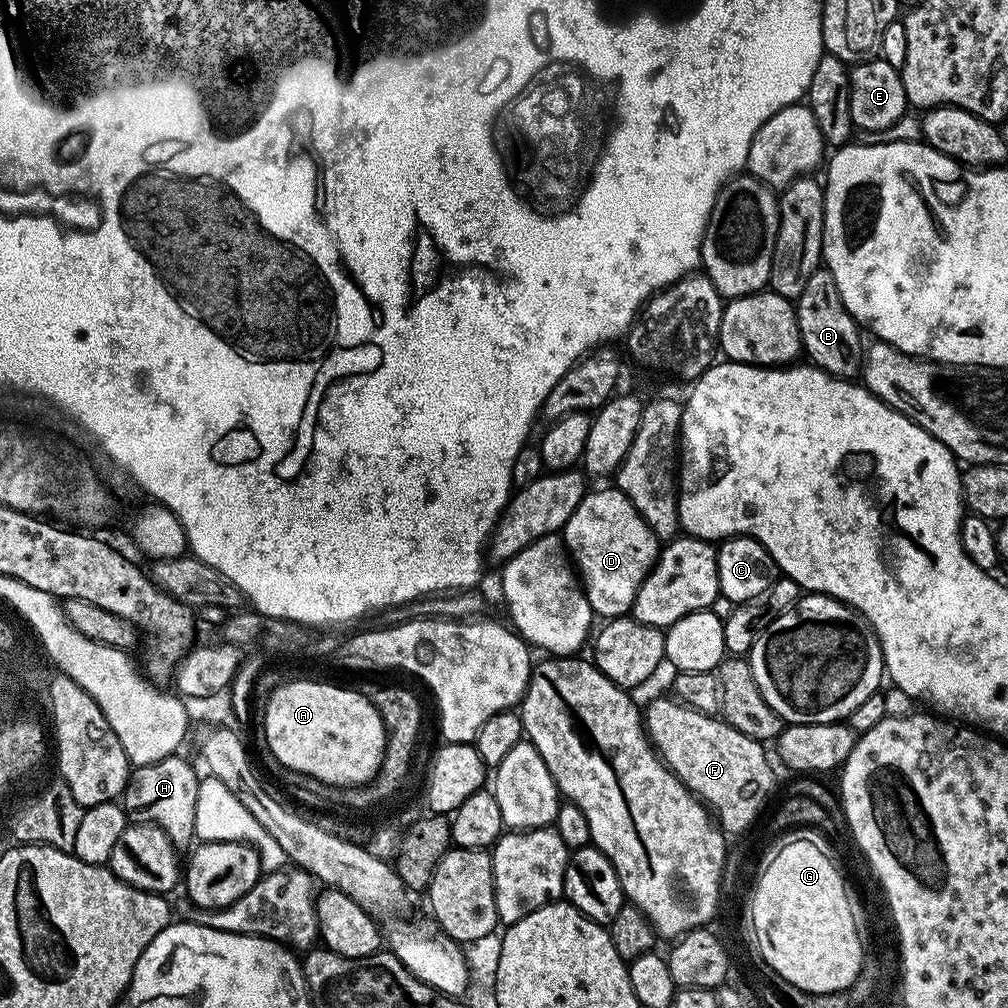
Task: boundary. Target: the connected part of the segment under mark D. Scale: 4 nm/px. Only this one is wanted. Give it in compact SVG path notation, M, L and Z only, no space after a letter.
M615 486L589 491L578 502L578 510L570 514L562 537L593 613L604 616L600 618L629 615L634 598L648 571L655 566L662 547L638 510L634 510L630 498Z

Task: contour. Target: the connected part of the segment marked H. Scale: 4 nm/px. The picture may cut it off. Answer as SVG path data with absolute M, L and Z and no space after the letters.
M167 756L153 764L133 767L122 793L122 807L131 823L158 826L180 850L196 836L196 807L202 779L201 773L196 773L191 762L182 757Z

